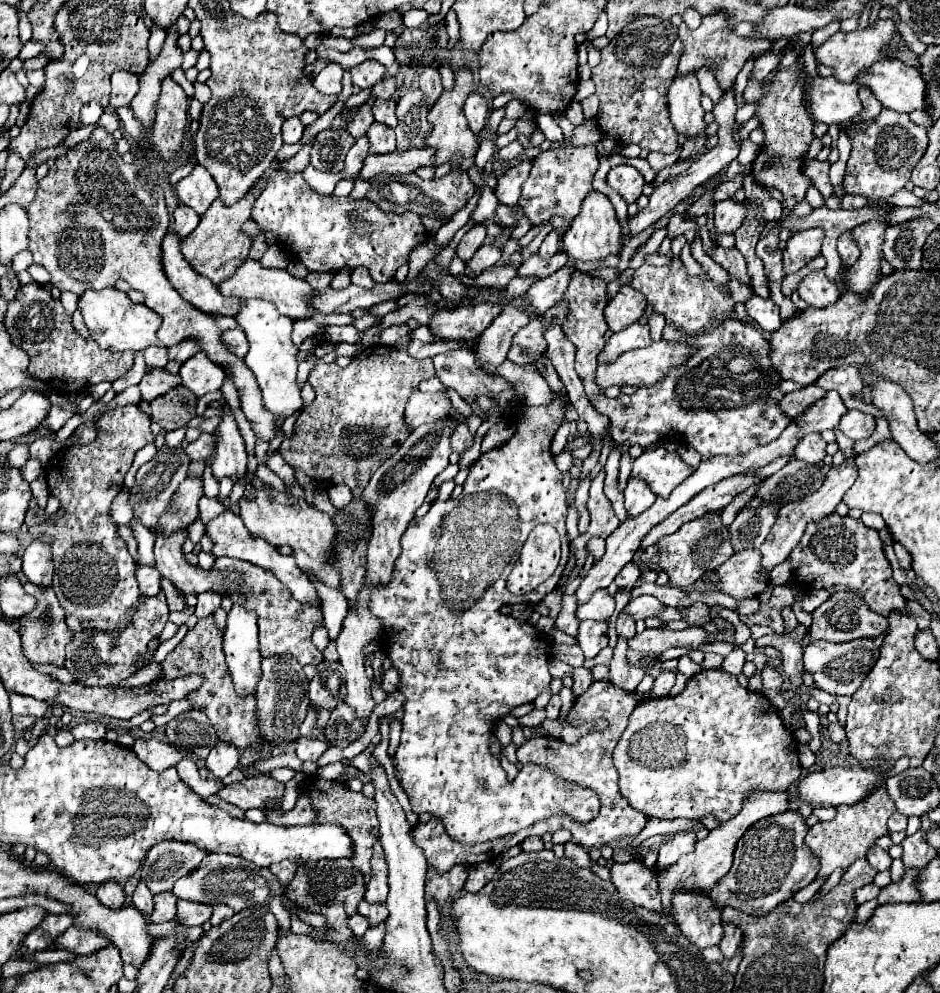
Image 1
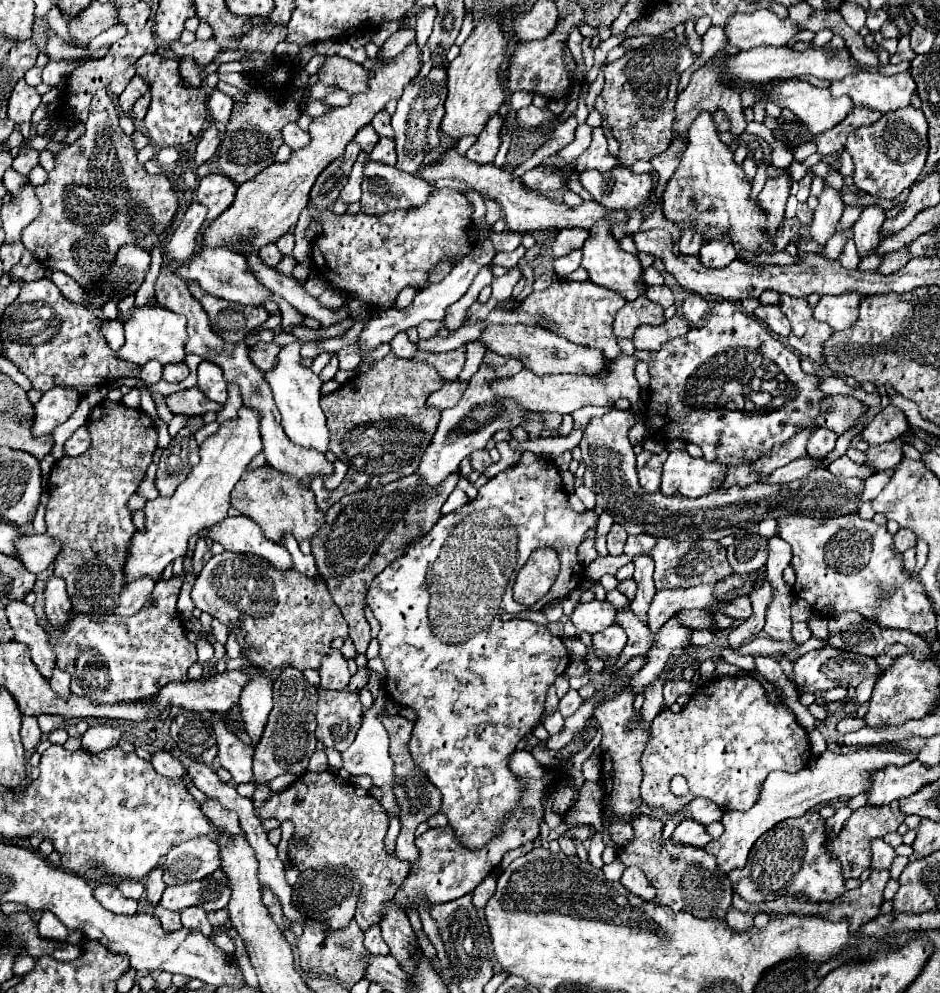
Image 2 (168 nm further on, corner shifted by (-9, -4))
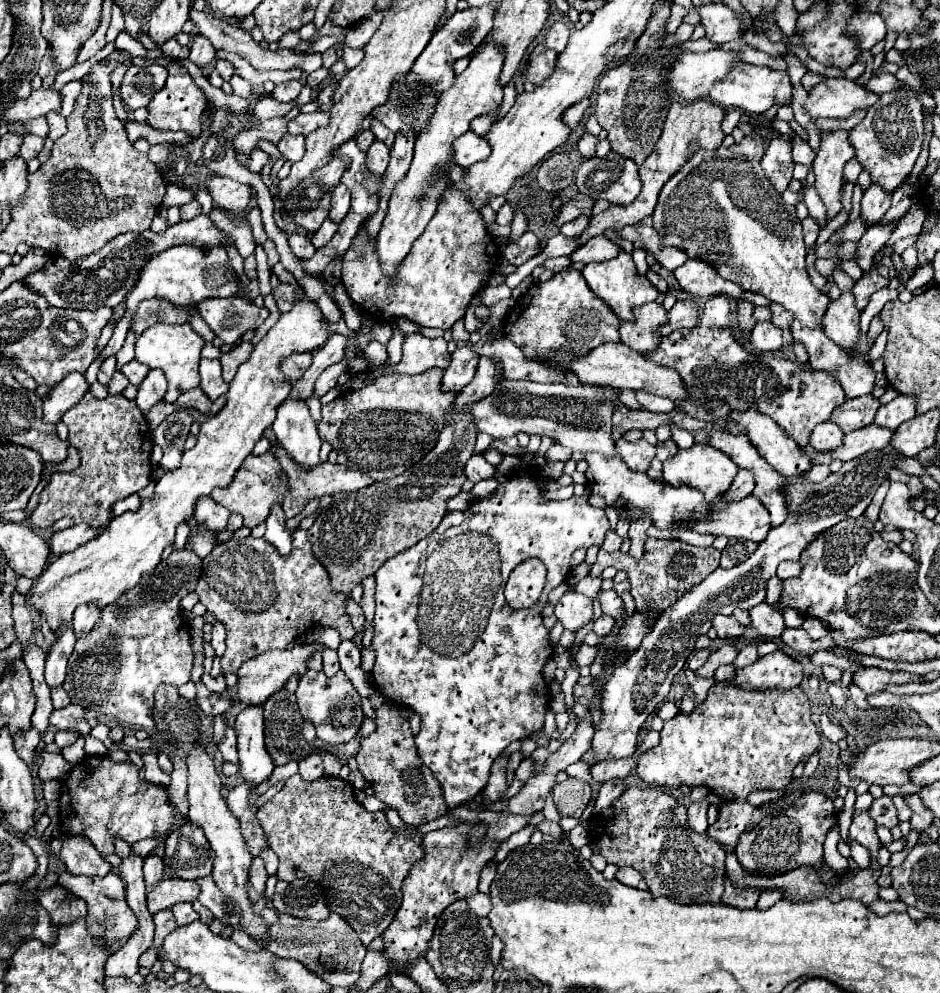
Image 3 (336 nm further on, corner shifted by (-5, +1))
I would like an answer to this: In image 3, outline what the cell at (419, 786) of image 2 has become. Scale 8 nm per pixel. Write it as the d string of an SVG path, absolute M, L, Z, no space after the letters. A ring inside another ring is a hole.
M385 702L381 708L377 708L375 714L377 728L373 734L361 740L361 748L357 754L359 772L363 774L365 780L369 780L375 796L389 808L397 810L407 824L419 826L443 816L447 812L447 804L443 802L441 786L431 774L431 770L423 766L423 762L419 760L409 722L391 702Z

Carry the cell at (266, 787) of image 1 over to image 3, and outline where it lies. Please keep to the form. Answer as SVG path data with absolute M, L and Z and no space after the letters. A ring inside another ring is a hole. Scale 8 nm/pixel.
M301 774L291 776L281 792L277 792L259 808L257 818L263 824L269 846L279 856L279 880L319 880L319 884L327 890L327 902L331 902L331 910L341 914L353 926L365 946L387 930L401 902L401 882L407 876L411 862L423 856L423 848L419 846L421 836L397 836L383 812L367 812L355 800L355 788L349 782L333 776L321 776L313 782L305 782Z

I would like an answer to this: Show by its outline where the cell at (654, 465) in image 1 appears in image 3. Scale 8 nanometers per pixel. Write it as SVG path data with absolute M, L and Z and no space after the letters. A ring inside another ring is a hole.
M693 444L691 448L683 450L679 448L671 458L667 458L663 462L663 478L671 484L671 486L681 486L681 484L687 484L695 490L699 490L707 502L711 502L717 494L729 490L735 474L737 474L737 466L735 462L721 450L715 450L713 446L709 444Z

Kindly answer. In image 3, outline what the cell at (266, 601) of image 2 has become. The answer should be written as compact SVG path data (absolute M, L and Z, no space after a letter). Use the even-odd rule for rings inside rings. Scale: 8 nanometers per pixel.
M295 530L293 534L293 552L289 558L283 558L269 542L263 538L241 538L241 540L227 540L213 548L213 552L203 558L203 574L195 588L199 602L227 628L227 650L221 658L223 672L237 672L239 666L255 658L267 650L287 648L301 632L307 628L321 624L335 628L343 640L351 640L355 630L343 610L343 594L335 594L329 586L329 574L319 564L319 560L311 552L311 544L307 540L307 530Z

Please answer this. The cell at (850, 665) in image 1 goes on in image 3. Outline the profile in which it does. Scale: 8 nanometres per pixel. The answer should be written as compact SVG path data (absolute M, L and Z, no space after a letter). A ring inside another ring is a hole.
M781 650L759 658L755 666L739 668L735 676L735 684L743 688L789 690L789 688L801 686L803 680L805 680L803 664Z

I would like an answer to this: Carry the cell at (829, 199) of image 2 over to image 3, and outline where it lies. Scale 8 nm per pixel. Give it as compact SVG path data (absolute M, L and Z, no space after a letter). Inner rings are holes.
M839 130L821 136L821 146L813 162L813 172L815 172L815 190L827 208L827 220L831 220L843 208L841 204L843 166L853 156L855 152L847 140L847 132Z

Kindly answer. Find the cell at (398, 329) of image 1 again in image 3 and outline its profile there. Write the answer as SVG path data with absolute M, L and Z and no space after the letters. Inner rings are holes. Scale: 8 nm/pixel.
M579 270L555 274L547 282L535 282L509 312L503 324L503 334L515 340L517 346L527 346L527 358L541 362L555 350L571 350L571 354L585 354L593 346L605 342L619 342L619 318L615 312L583 282Z

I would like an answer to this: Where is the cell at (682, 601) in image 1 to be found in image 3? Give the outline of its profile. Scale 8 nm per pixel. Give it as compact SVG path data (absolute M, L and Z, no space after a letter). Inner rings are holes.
M761 602L753 608L749 608L747 612L751 616L751 624L757 628L757 632L763 638L779 638L779 634L785 628L783 616L779 610L773 610L767 602Z

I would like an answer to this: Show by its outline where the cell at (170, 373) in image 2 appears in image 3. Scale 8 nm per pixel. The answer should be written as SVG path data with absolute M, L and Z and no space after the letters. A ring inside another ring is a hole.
M155 368L151 370L151 374L147 374L145 382L139 384L139 392L137 392L137 406L143 410L143 414L147 414L155 404L159 404L163 400L163 394L167 392L167 378L163 374L163 370Z

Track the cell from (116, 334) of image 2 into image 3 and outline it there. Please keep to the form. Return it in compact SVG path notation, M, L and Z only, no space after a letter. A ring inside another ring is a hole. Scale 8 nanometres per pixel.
M109 356L103 364L101 364L101 368L99 368L99 382L101 384L107 384L109 380L111 380L111 376L113 376L113 370L115 370L115 356Z

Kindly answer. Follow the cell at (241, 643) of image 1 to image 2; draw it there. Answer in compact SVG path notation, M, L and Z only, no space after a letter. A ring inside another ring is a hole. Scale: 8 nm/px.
M243 669L247 675L251 675L251 681L245 685L241 693L241 719L245 723L245 733L251 737L251 747L255 747L261 739L261 733L265 729L267 717L273 707L273 681L259 675L255 669Z

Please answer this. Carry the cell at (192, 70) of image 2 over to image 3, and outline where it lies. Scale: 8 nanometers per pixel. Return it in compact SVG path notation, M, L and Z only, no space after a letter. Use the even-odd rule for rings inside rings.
M201 34L195 36L195 40L193 40L193 44L191 44L189 50L191 50L191 52L189 52L189 60L191 60L195 66L205 66L205 64L209 64L209 62L215 58L215 48L213 48L211 42L209 42L205 36L201 36Z

